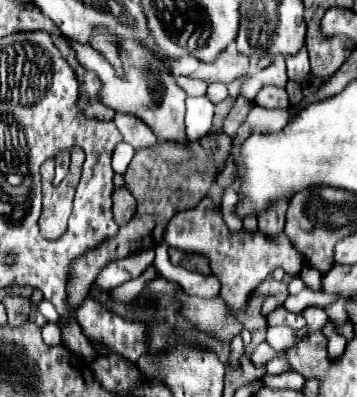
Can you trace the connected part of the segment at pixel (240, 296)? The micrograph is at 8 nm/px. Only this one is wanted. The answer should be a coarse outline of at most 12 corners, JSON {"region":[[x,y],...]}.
{"region":[[214,180],[196,207],[174,214],[168,246],[210,258],[222,300],[242,312],[276,268],[303,255],[286,234],[230,232]]}

